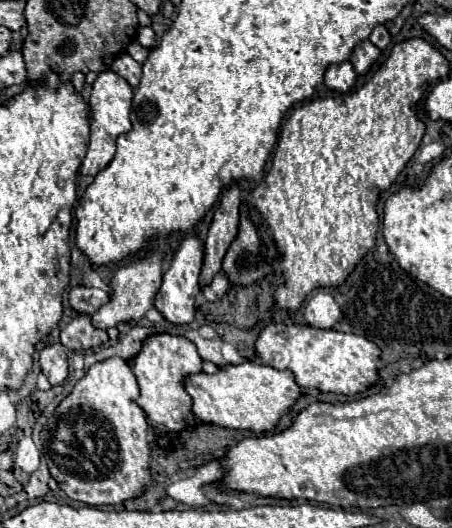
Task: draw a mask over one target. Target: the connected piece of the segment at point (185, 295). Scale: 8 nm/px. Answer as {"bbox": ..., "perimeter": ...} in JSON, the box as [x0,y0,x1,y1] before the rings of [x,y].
{"bbox":[155,236,203,324],"perimeter":[[[189,236],[181,242],[169,270],[163,274],[163,284],[155,296],[155,308],[173,324],[189,324],[195,316],[195,298],[201,292],[199,278],[203,266],[203,244],[197,236]]]}

